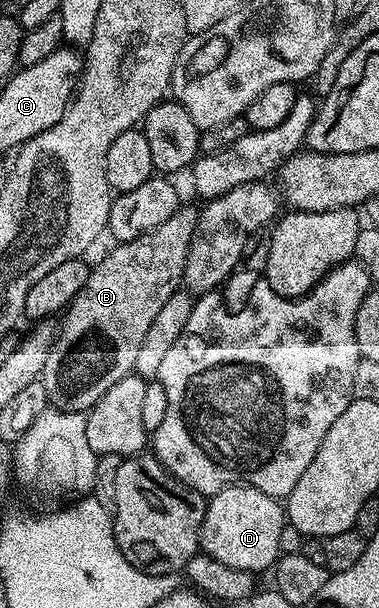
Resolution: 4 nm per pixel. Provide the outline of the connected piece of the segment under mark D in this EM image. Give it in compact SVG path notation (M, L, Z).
M234 483L220 489L206 500L201 524L200 552L227 563L227 567L239 567L254 575L272 570L281 548L279 535L287 524L287 514L278 498L267 495L250 485Z

